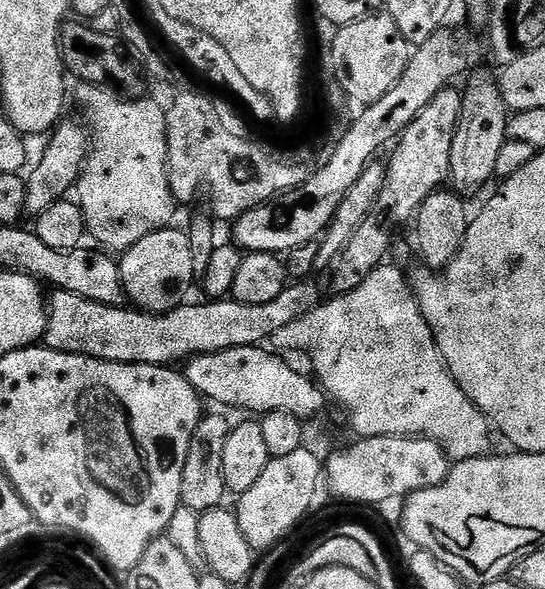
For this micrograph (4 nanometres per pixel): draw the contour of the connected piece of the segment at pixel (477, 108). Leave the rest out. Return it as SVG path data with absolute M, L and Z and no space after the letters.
M495 78L467 80L468 88L463 88L462 113L458 113L458 125L454 133L454 145L450 149L450 176L451 186L461 197L475 197L481 189L493 182L498 165L498 153L502 153L502 145L508 142L508 120L510 112L508 106L500 96L500 85Z

